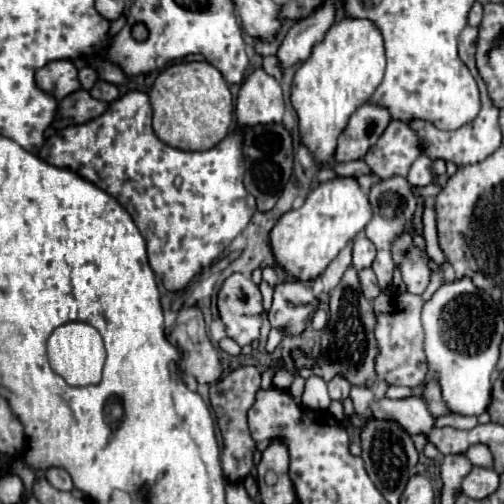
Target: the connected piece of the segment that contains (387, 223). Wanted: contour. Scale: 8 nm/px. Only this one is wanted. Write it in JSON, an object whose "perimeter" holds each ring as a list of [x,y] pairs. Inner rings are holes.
{"perimeter":[[[392,176],[392,178],[380,180],[376,184],[376,188],[372,188],[372,192],[376,192],[376,206],[372,206],[372,220],[368,222],[368,226],[366,226],[364,232],[374,242],[376,250],[378,250],[372,268],[374,268],[376,276],[378,276],[380,288],[386,290],[386,288],[390,288],[392,274],[394,274],[394,260],[392,260],[392,252],[390,252],[392,244],[410,226],[410,222],[414,218],[414,212],[416,212],[416,200],[418,200],[418,196],[414,194],[414,190],[408,184],[408,180],[402,178],[402,176]]]}

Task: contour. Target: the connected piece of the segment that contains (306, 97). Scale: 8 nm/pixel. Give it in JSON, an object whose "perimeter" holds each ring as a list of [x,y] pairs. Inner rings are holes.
{"perimeter":[[[344,18],[340,24],[334,24],[326,38],[314,46],[310,58],[296,70],[294,82],[292,82],[292,94],[290,102],[296,108],[298,122],[300,122],[300,136],[302,144],[310,150],[310,154],[322,162],[324,166],[336,152],[336,140],[340,132],[348,126],[348,120],[356,108],[366,104],[376,88],[382,82],[384,76],[384,44],[382,44],[382,34],[370,24],[370,20],[354,20],[354,18]]]}

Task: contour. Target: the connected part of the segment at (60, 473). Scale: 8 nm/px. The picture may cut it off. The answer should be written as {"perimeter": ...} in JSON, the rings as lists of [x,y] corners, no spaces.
{"perimeter":[[[50,468],[50,470],[46,470],[46,480],[54,488],[58,488],[58,490],[72,490],[74,488],[70,474],[66,470],[62,470],[62,468]]]}

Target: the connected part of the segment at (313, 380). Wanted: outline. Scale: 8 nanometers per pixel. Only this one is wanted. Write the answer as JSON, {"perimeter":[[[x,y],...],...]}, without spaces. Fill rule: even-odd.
{"perimeter":[[[310,376],[302,394],[302,406],[310,410],[326,410],[330,406],[330,396],[326,382],[320,376]]]}

